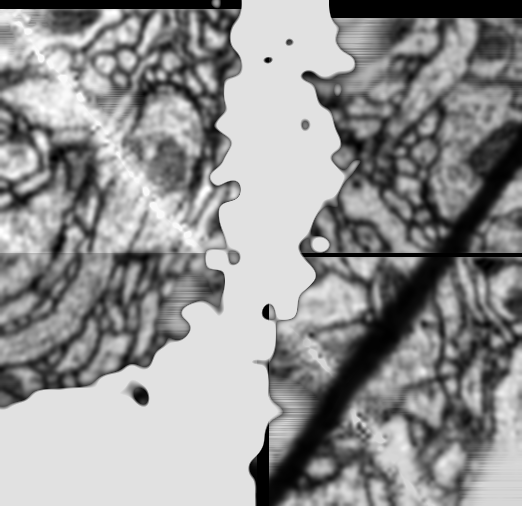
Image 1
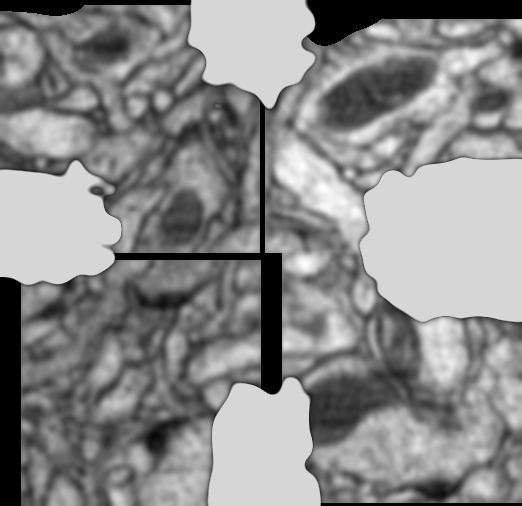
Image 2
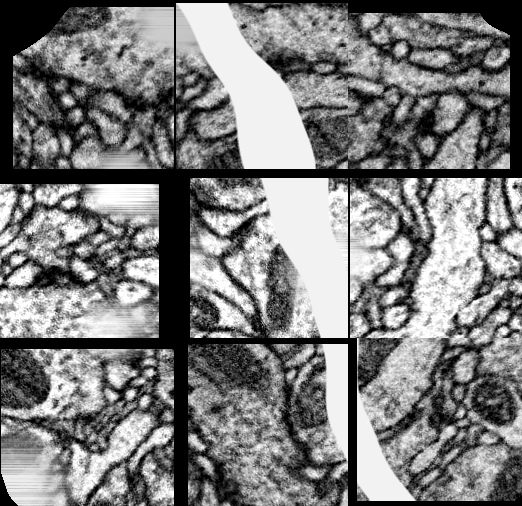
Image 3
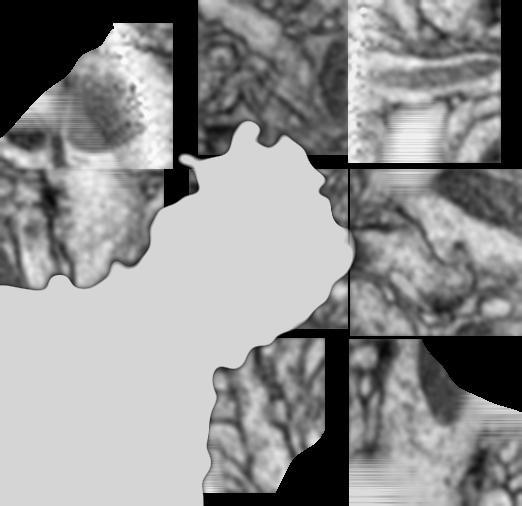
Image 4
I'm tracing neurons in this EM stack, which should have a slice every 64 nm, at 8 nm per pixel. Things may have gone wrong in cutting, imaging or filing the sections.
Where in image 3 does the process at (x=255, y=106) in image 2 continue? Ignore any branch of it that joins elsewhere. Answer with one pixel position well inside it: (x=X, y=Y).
(x=429, y=142)

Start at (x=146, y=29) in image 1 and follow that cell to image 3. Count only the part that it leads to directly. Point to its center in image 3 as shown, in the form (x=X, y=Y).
(x=439, y=60)

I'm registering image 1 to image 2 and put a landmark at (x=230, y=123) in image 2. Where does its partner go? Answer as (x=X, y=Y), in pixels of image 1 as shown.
(x=195, y=81)

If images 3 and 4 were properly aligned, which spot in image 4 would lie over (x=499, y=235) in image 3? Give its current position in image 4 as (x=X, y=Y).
(x=458, y=115)

